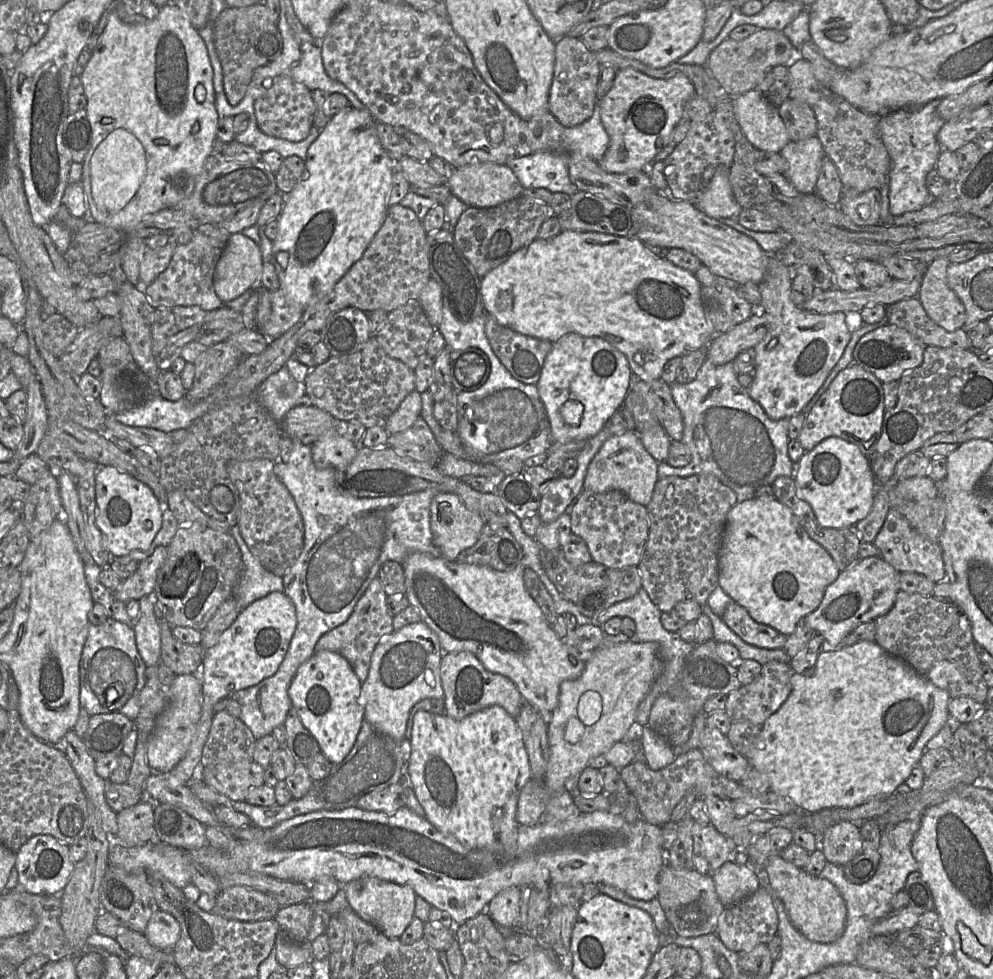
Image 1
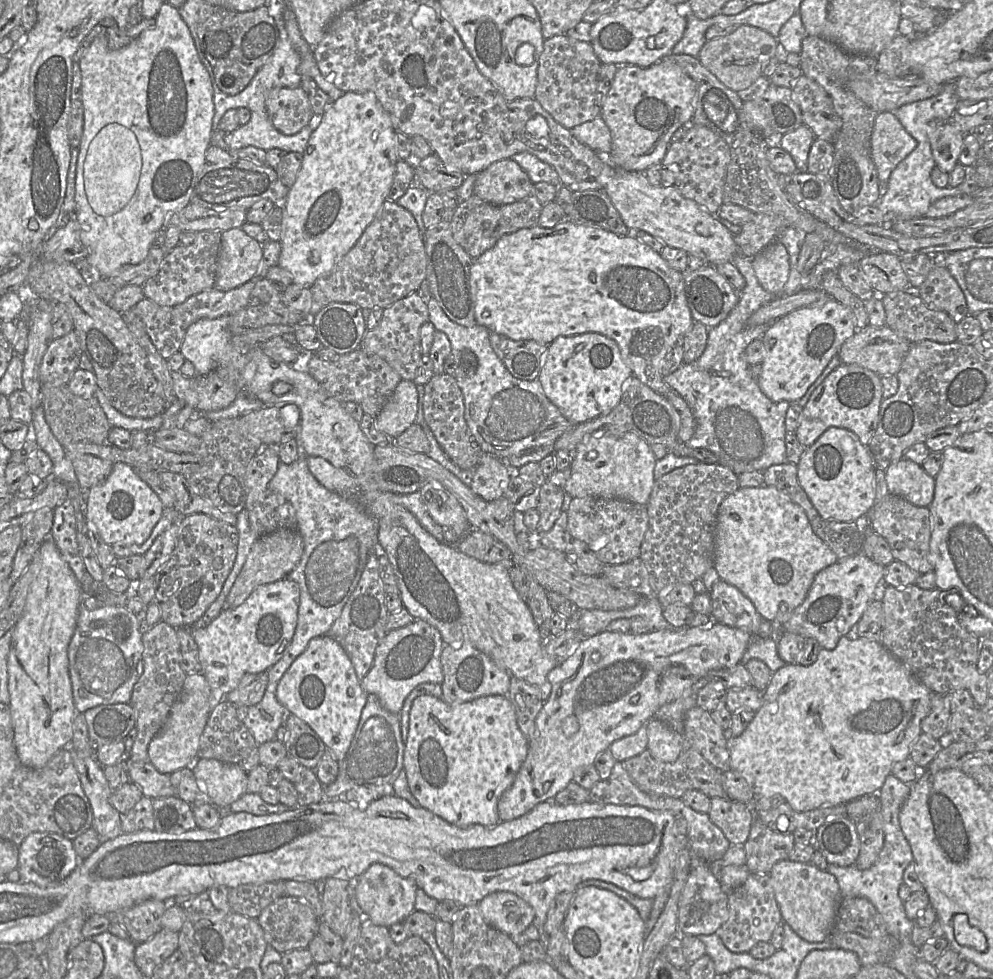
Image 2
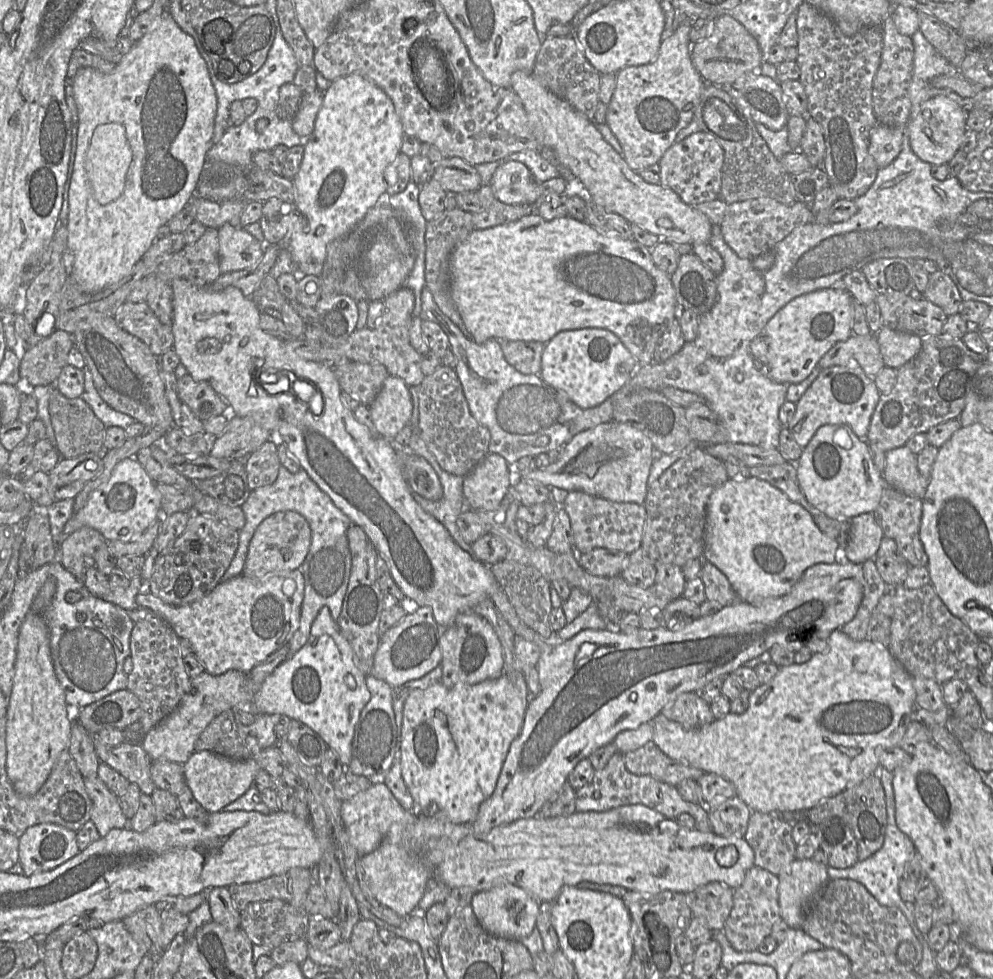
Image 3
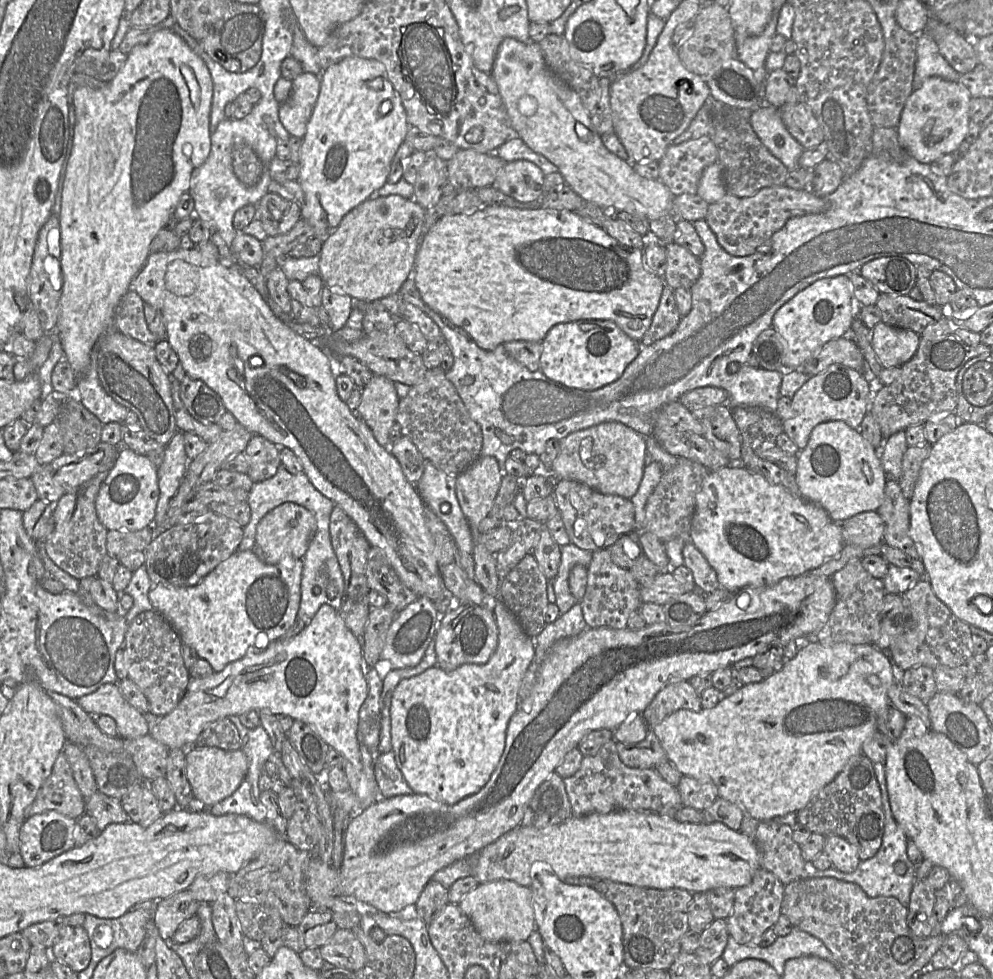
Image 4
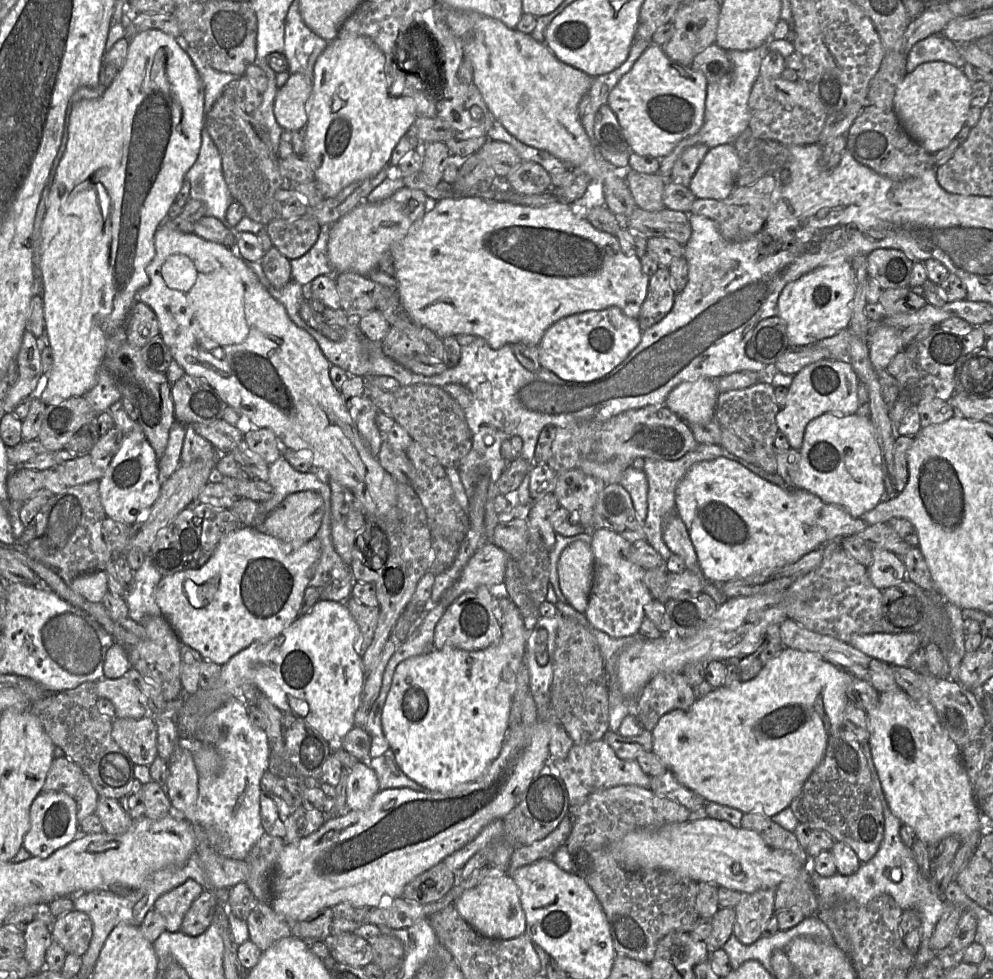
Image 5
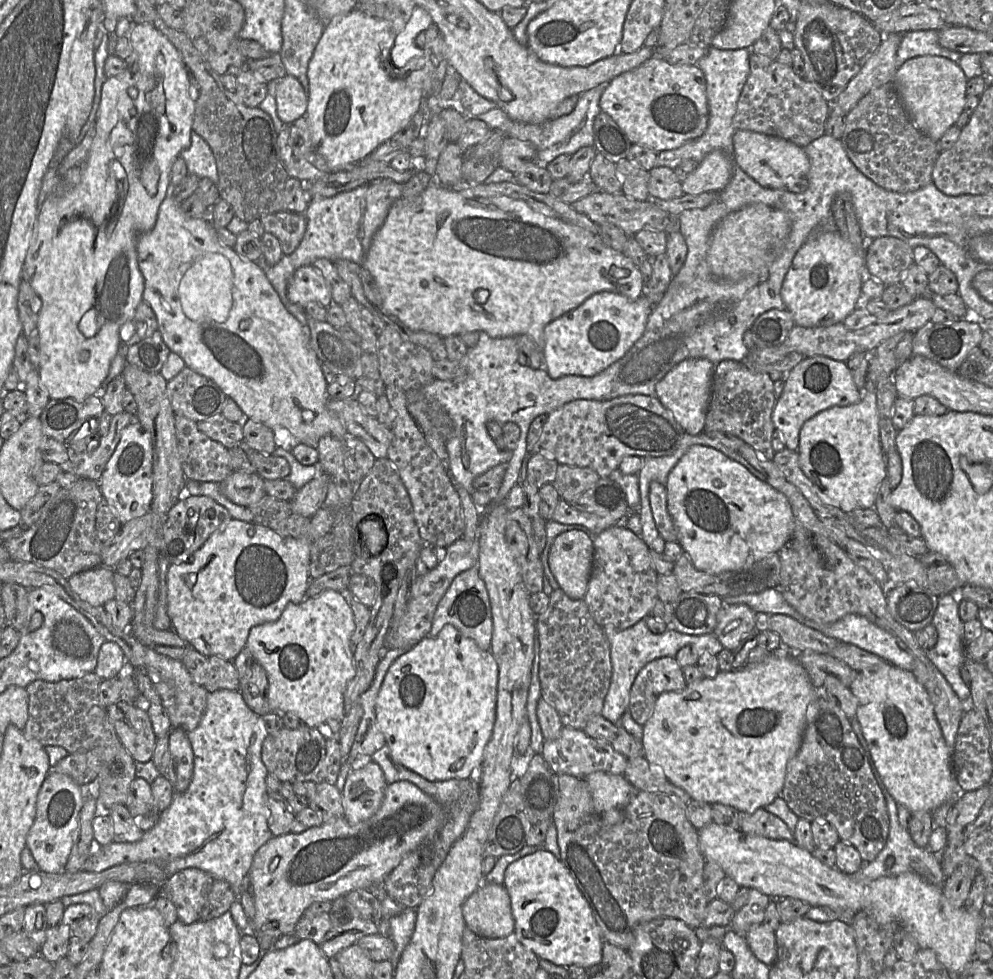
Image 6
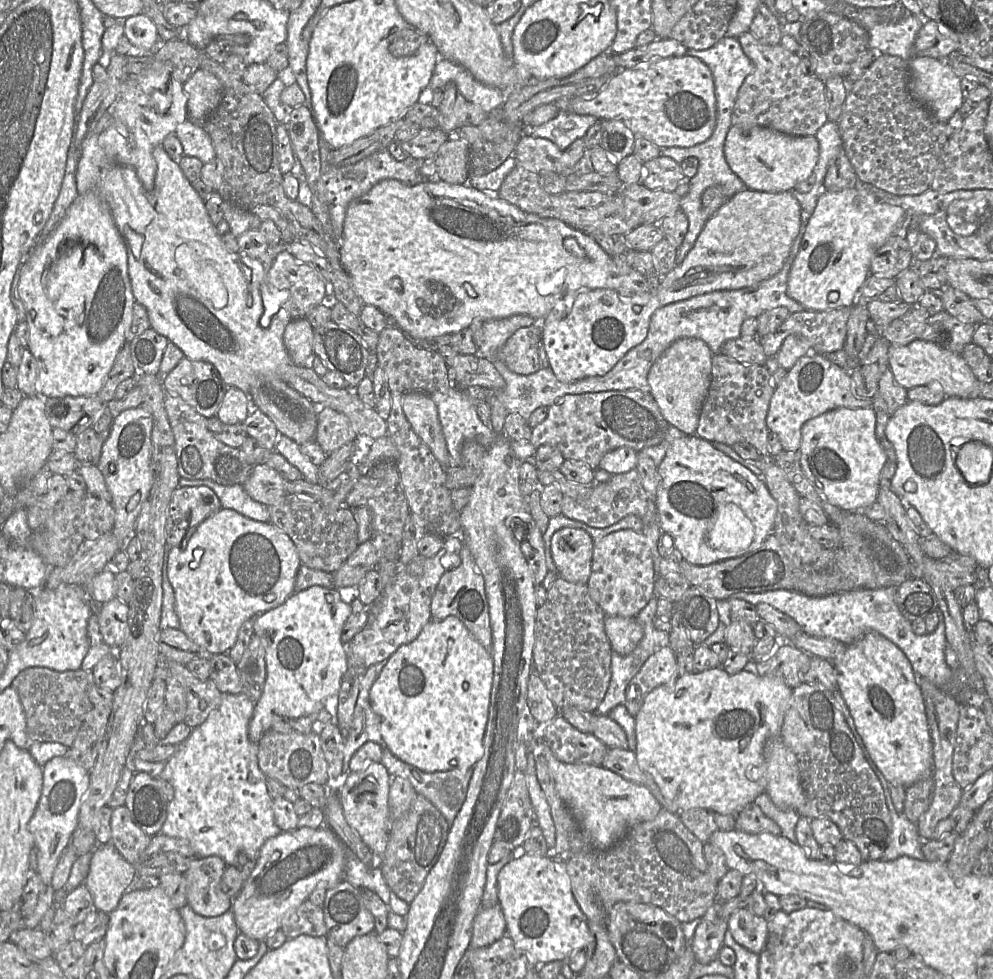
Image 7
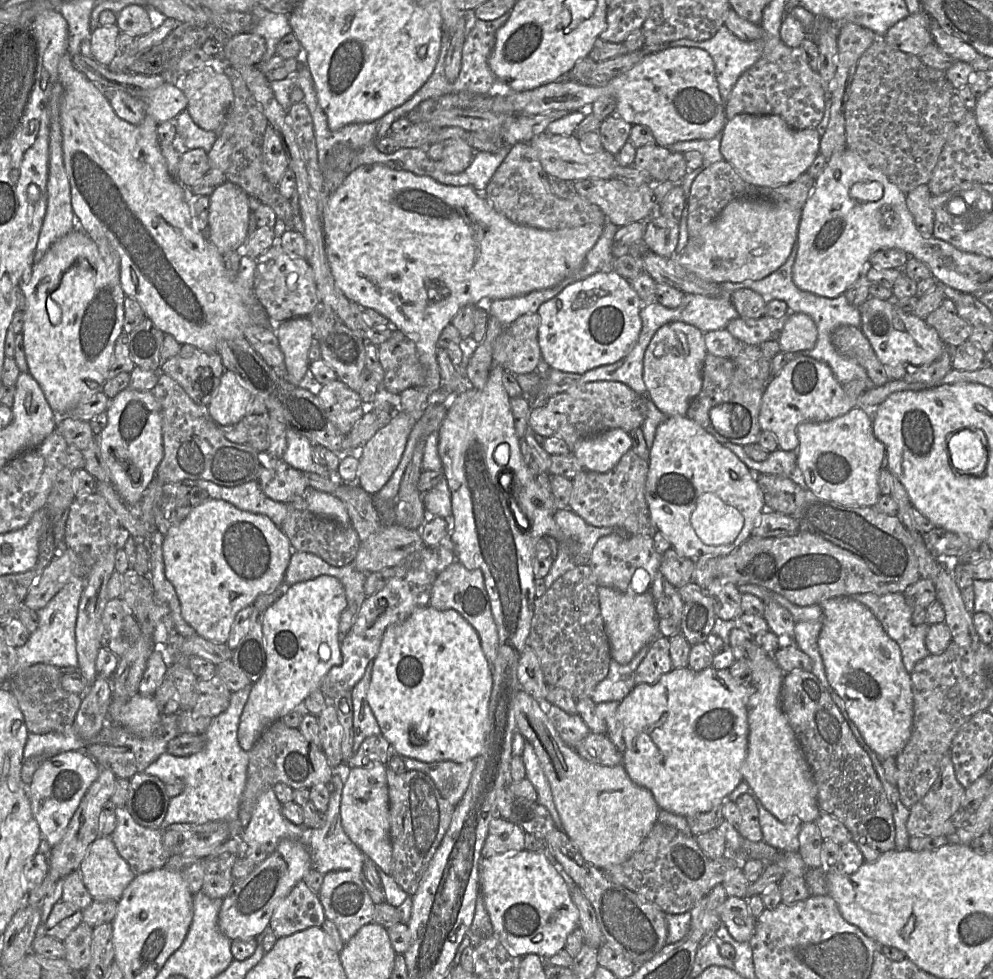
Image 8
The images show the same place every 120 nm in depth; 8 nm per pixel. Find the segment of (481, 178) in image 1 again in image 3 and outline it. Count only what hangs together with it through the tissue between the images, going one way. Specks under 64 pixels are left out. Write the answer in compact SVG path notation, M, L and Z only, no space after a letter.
M514 160L501 161L490 181L495 197L506 204L539 203L540 184L524 163Z

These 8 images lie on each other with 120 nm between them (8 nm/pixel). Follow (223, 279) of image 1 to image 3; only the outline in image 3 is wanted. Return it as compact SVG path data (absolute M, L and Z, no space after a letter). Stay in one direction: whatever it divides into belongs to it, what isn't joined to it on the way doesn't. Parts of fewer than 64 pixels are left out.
M223 224L219 232L220 273L257 265L264 256L261 242L244 228Z

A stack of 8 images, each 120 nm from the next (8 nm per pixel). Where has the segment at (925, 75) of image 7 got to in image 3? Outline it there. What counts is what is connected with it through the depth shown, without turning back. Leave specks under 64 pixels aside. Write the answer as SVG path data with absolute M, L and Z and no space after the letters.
M938 94L925 101L915 117L907 122L912 151L922 161L931 165L948 164L960 149L967 130L967 101L957 100L955 96Z

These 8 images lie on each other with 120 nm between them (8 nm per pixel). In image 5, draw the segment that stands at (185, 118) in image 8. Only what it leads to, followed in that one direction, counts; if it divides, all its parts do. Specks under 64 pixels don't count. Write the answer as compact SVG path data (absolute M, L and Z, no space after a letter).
M205 127L202 130L202 143L199 156L195 164L187 172L186 179L190 182L190 198L200 200L206 205L205 215L216 217L226 226L230 226L226 221L226 213L230 204L235 200L223 175L220 152Z

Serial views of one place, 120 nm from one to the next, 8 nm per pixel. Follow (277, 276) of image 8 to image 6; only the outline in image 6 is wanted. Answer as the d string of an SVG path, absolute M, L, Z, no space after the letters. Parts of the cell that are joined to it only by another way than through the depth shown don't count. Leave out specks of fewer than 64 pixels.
M313 265L302 266L297 268L288 284L288 298L302 308L305 308L310 302L318 302L326 308L330 307L332 302L332 289L325 280L322 272Z

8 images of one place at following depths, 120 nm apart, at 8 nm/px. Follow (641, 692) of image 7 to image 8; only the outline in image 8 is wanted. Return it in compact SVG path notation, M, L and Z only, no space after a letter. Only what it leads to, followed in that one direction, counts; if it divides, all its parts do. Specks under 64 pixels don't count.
M657 636L639 664L634 684L655 684L661 676L670 672L673 667L670 657L670 643L668 637Z

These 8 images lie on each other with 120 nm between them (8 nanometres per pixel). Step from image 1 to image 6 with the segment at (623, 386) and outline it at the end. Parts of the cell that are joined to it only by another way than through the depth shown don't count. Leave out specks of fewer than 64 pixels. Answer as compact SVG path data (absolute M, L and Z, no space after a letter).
M599 292L544 328L543 366L549 376L595 376L621 359L644 334L655 306L644 296L631 301L623 295Z

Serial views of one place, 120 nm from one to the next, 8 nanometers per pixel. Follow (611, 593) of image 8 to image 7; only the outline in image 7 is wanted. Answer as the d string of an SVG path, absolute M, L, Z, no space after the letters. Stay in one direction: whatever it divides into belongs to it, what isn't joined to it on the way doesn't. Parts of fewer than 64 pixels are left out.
M605 616L605 633L612 651L630 654L643 637L643 628L635 617Z

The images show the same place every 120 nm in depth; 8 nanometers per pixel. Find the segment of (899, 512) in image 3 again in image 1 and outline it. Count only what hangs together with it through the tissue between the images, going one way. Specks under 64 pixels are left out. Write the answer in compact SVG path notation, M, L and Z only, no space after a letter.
M889 509L884 524L873 543L881 550L881 557L900 572L920 573L935 583L945 578L939 543L920 535L896 509Z

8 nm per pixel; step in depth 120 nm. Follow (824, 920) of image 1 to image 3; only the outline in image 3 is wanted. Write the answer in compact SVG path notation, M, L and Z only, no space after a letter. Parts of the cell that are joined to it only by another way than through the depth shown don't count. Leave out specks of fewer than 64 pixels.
M795 859L778 874L780 916L790 928L801 928L805 915L830 880L827 867L813 859Z

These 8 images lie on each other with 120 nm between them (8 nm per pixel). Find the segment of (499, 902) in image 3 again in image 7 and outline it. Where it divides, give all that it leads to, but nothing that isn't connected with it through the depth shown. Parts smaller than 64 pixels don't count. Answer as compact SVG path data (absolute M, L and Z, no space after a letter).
M501 906L480 908L474 918L470 948L488 946L504 935L507 935L506 921Z

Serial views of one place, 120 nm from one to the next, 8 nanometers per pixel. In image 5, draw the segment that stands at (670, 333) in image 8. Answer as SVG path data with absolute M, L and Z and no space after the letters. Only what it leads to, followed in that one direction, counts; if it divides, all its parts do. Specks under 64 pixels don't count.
M701 377L696 381L682 382L668 394L665 405L687 424L707 423L714 419L719 394L716 380Z

